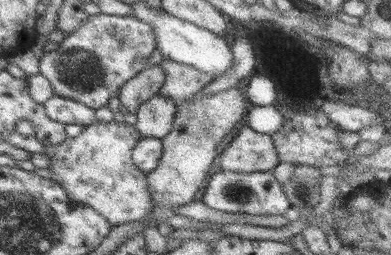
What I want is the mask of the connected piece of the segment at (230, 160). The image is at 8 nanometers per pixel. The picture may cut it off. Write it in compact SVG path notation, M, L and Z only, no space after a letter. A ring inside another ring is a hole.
M246 126L239 129L219 157L221 171L237 173L273 171L277 164L277 153L271 137L255 133Z

